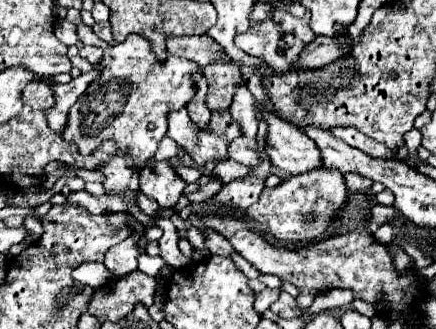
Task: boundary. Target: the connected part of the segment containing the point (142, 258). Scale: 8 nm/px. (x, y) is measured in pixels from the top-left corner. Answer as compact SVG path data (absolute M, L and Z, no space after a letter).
M141 253L141 255L137 257L137 261L139 261L139 269L141 269L143 273L147 273L147 275L157 275L157 273L167 265L161 255L151 257L151 255L147 255L147 253Z

